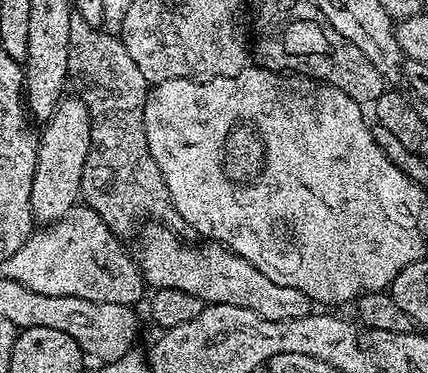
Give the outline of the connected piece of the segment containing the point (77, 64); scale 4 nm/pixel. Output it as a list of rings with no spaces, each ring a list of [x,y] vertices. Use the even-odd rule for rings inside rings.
[[[96,45],[93,49],[69,48],[68,76],[75,96],[86,103],[86,111],[92,120],[92,146],[86,155],[86,167],[82,167],[82,183],[80,195],[83,204],[110,227],[116,237],[127,239],[132,232],[139,230],[149,219],[156,223],[172,223],[177,220],[176,209],[166,187],[166,179],[162,179],[162,171],[158,171],[158,163],[150,155],[150,147],[146,143],[144,131],[144,103],[148,98],[150,83],[138,71],[134,59],[122,47],[107,49],[104,45]]]

